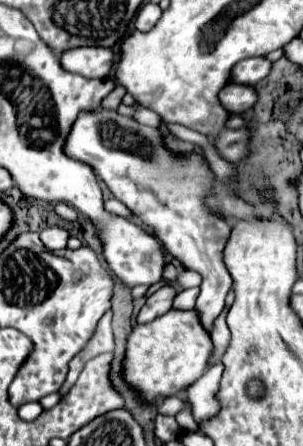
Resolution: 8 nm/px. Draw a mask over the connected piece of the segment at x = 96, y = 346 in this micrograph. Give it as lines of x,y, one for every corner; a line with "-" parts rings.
108,311
102,319
100,319
100,323
98,323
98,327
96,327
96,333
92,335
92,339
88,341
88,345
70,361
70,371
68,371
68,377
66,377
66,383
60,387
60,395
64,397
68,391
70,391
70,387
76,383
76,379
78,379
78,375
80,375
80,371
82,371
82,367
84,367
84,363
86,361
90,361
92,357
96,357
96,355
100,355
100,353
108,353
108,351
114,351
114,337
112,337
112,325
110,325
110,321
112,321
112,311

